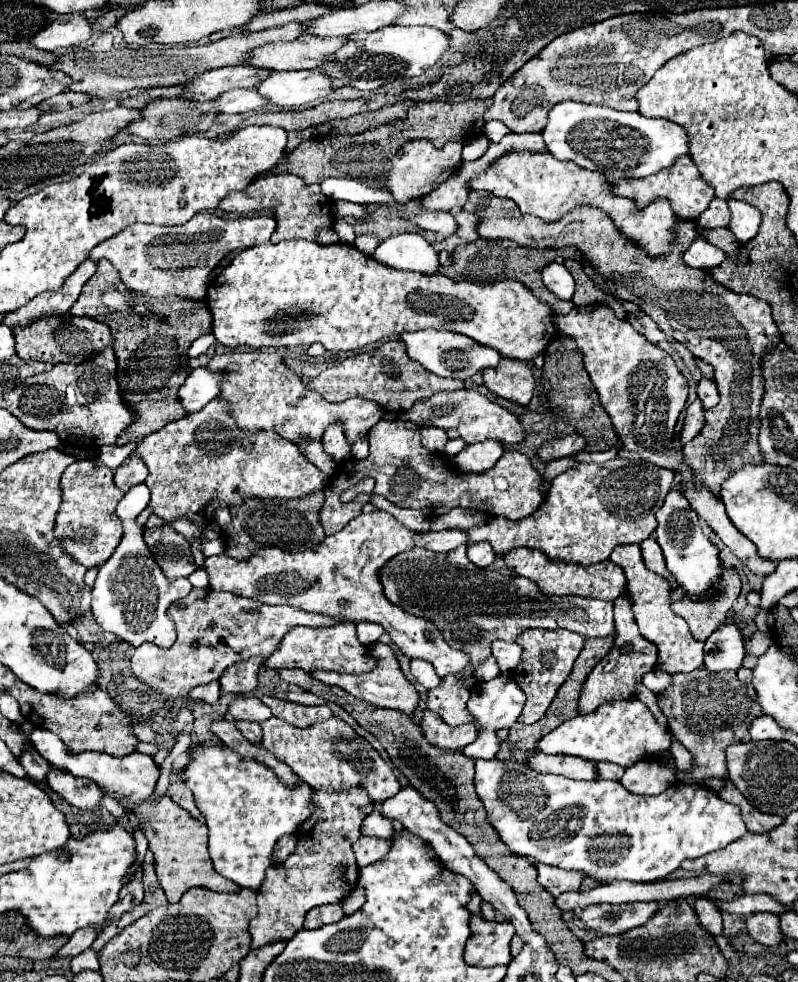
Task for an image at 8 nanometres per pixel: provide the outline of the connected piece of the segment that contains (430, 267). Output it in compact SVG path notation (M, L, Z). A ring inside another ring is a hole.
M399 234L383 240L373 254L377 262L383 262L397 270L413 270L421 274L439 274L439 256L421 234Z

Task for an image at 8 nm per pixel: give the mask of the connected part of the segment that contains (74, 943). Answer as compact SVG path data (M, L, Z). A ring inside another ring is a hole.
M87 926L87 928L81 928L81 930L77 930L71 938L69 938L69 942L63 946L63 950L59 950L59 956L77 956L77 954L81 954L83 950L87 950L87 948L91 948L91 944L93 944L93 940L97 938L97 934L99 934L99 930L95 930L95 926Z

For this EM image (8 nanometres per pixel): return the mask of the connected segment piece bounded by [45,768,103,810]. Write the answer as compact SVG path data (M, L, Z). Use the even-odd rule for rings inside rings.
M49 770L47 772L47 786L63 796L71 806L91 810L101 806L103 794L99 794L97 784L91 784L87 778L75 778L71 774L63 774L61 770Z

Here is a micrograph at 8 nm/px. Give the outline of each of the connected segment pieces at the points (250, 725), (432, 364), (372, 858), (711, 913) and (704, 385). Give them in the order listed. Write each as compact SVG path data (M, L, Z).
M235 722L235 726L249 742L261 744L261 726L259 724L255 724L255 722Z
M421 330L421 332L403 332L401 342L407 348L407 356L419 362L425 370L443 376L443 378L471 378L475 372L481 372L485 368L497 366L499 364L499 354L497 350L489 346L481 346L479 342L471 340L469 336L457 334L457 332L447 332L447 330Z
M361 836L353 844L353 852L355 852L355 858L357 858L357 866L359 868L377 862L389 850L391 850L391 840L383 840L383 838L375 838L375 836L373 838L371 836Z
M695 898L695 904L693 904L697 916L699 916L699 922L701 926L713 934L713 936L719 936L723 926L721 926L721 910L717 908L717 904L709 898Z
M701 378L699 386L697 386L697 394L699 400L703 402L703 408L713 408L719 402L719 392L717 392L717 384L711 378Z

